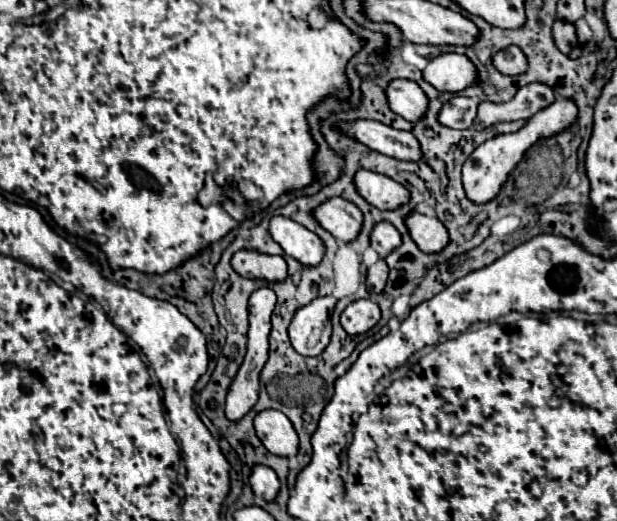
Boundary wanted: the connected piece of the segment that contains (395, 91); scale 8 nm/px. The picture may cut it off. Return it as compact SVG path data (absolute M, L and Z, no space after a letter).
M395 78L387 84L385 96L389 102L389 108L403 116L409 122L415 122L423 118L423 112L427 108L427 96L423 96L423 90L413 80Z

